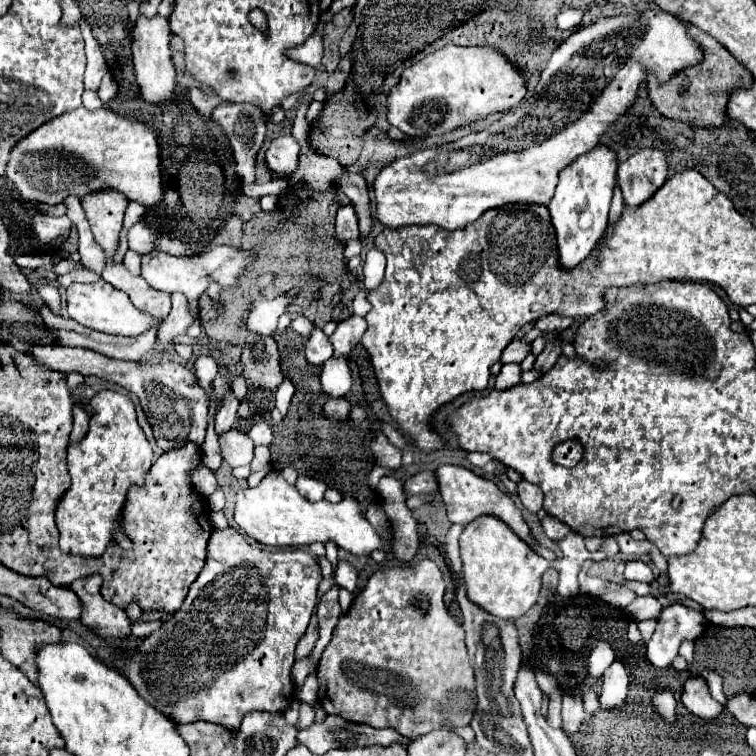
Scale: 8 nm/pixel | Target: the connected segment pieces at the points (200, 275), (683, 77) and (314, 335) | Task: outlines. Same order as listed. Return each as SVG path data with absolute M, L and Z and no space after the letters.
M216 247L214 251L208 251L200 257L194 259L180 259L180 257L172 257L160 251L152 251L148 255L142 255L142 269L140 275L154 287L166 293L174 293L180 291L188 297L194 313L198 313L198 295L202 295L208 289L208 279L218 281L222 287L234 287L238 285L238 279L246 267L246 263L250 261L250 255L240 251L240 249L228 249L228 247Z
M690 25L688 29L694 35L694 39L700 43L700 47L704 49L704 61L696 67L690 67L690 69L674 75L666 85L658 85L656 79L650 75L648 93L650 93L652 105L660 111L660 115L664 115L668 119L690 123L694 127L724 127L730 123L730 119L726 115L728 95L734 89L750 87L752 73L740 61L736 61L736 57L732 57L730 51L724 45L720 45L714 37L710 37L708 33L702 33L694 25Z
M314 327L310 337L306 339L304 355L306 355L306 361L316 367L322 367L324 361L328 361L332 357L332 345L320 327Z

